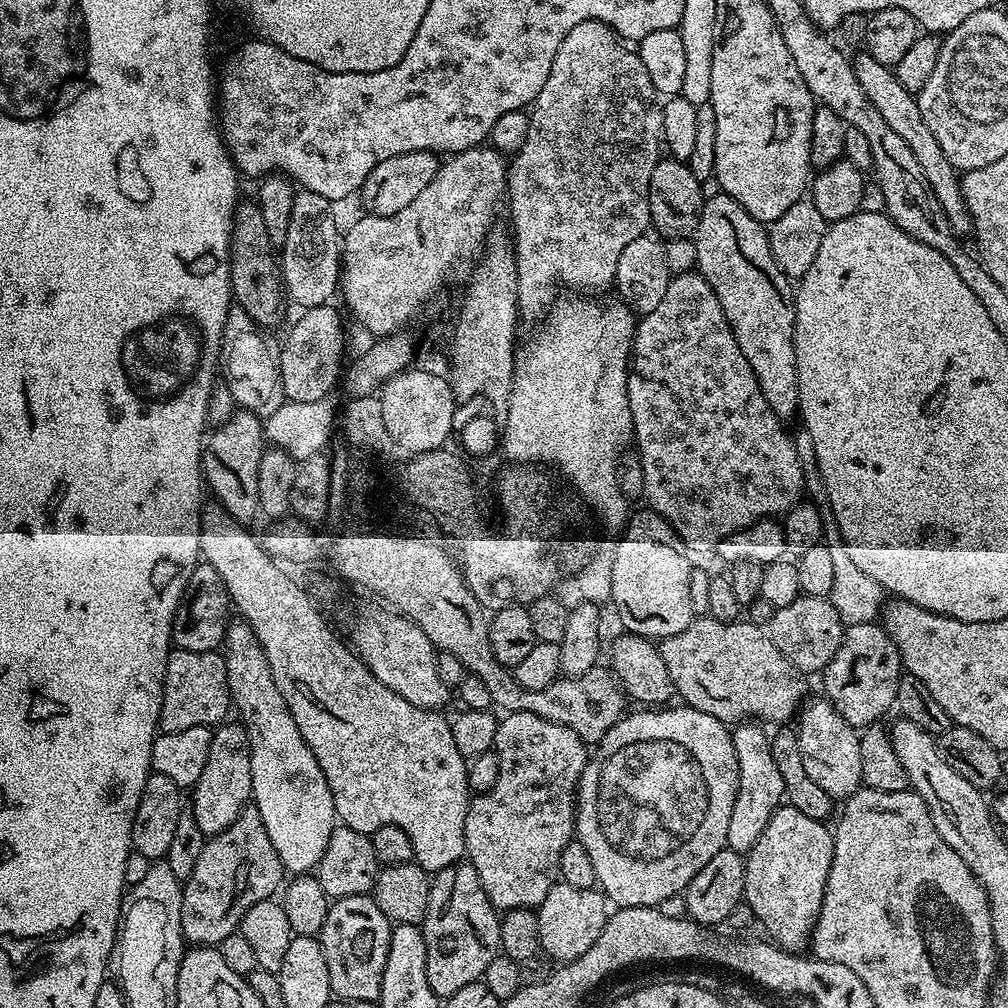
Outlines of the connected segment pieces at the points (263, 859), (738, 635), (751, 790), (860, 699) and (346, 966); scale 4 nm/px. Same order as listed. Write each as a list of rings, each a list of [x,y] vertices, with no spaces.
[[[254,806],[243,808],[240,816],[234,818],[234,822],[226,830],[205,839],[202,854],[198,854],[198,862],[194,866],[194,874],[190,874],[190,878],[183,881],[184,897],[180,930],[184,934],[185,941],[192,946],[220,945],[231,932],[239,929],[246,910],[250,910],[250,906],[258,902],[273,899],[285,880],[286,873],[278,858],[278,850],[274,850],[274,842],[270,842],[270,834],[266,834],[266,826],[262,826],[258,810]]]
[[[709,615],[693,618],[690,626],[682,630],[682,634],[665,636],[658,644],[662,654],[662,662],[666,662],[666,670],[676,687],[676,696],[687,707],[697,708],[706,714],[714,714],[714,718],[725,722],[740,722],[751,718],[756,722],[769,720],[772,724],[780,724],[797,715],[798,709],[806,699],[804,680],[790,658],[774,646],[763,627],[749,622],[725,622],[715,620]]]
[[[740,722],[731,729],[734,754],[738,758],[738,794],[734,798],[734,811],[730,813],[730,826],[726,830],[726,846],[746,854],[762,838],[762,830],[770,822],[776,809],[781,807],[784,783],[778,765],[774,763],[769,733],[764,733],[759,723]]]
[[[879,623],[850,624],[845,627],[844,637],[830,662],[825,666],[822,673],[824,679],[823,695],[832,703],[834,710],[846,718],[846,722],[857,730],[863,730],[875,725],[879,716],[884,716],[895,705],[898,682],[902,675],[900,655],[894,646],[894,642],[885,634]]]
[[[371,895],[332,900],[326,922],[318,937],[330,970],[333,997],[344,1000],[379,1001],[386,954],[390,954],[390,934],[394,925],[378,910]]]

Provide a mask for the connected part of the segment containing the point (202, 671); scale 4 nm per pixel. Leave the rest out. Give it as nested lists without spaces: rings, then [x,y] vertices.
[[[173,647],[168,653],[164,697],[160,711],[160,732],[190,730],[190,726],[216,726],[225,719],[229,708],[228,671],[219,651],[199,652]]]

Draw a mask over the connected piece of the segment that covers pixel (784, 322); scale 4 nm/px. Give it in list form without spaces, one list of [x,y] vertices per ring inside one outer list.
[[[723,194],[715,195],[709,195],[705,199],[696,223],[695,267],[706,278],[706,282],[710,282],[714,294],[718,294],[718,302],[722,302],[722,314],[726,314],[726,322],[730,322],[730,330],[734,330],[734,338],[738,338],[738,347],[742,349],[742,354],[746,354],[746,362],[750,362],[750,370],[754,370],[754,378],[758,378],[758,386],[762,386],[762,396],[766,398],[766,402],[770,402],[770,410],[774,410],[776,416],[788,422],[791,421],[791,416],[797,415],[800,403],[792,341],[796,329],[794,284],[778,266],[778,262],[774,262],[765,225],[754,219],[745,208],[738,206],[734,198]]]

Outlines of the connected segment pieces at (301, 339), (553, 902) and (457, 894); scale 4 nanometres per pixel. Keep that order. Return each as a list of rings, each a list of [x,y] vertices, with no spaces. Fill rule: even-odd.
[[[331,303],[308,308],[293,322],[284,345],[279,345],[280,374],[285,401],[318,402],[329,399],[332,387],[342,376],[344,360],[344,324]]]
[[[558,882],[538,905],[538,934],[541,951],[560,961],[581,957],[597,941],[610,912],[610,904],[603,892],[596,888],[579,888]]]
[[[467,862],[451,864],[431,877],[432,885],[428,895],[428,905],[424,915],[423,938],[427,948],[427,981],[436,996],[448,999],[462,990],[463,986],[477,983],[484,975],[486,967],[500,952],[500,919],[498,909],[492,905],[486,890],[482,890],[482,882],[478,878],[478,870]]]

